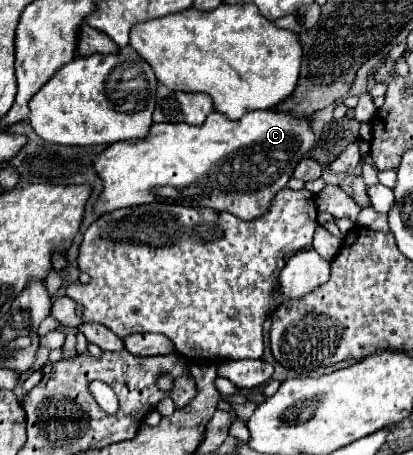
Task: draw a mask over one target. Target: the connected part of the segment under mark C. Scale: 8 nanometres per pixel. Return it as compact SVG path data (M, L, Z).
M274 109L246 113L238 121L230 121L224 113L212 111L204 125L192 127L186 123L154 123L148 137L136 141L118 141L110 145L94 167L104 181L104 191L96 201L98 213L110 213L122 207L136 207L146 203L174 203L188 207L210 207L228 211L240 219L252 221L268 211L274 195L288 185L296 165L314 147L312 123L306 117L288 117Z

